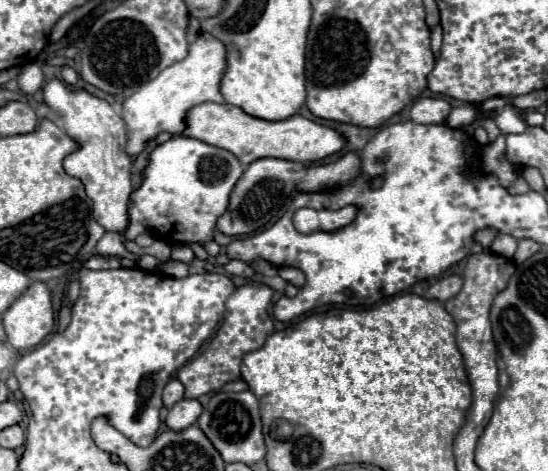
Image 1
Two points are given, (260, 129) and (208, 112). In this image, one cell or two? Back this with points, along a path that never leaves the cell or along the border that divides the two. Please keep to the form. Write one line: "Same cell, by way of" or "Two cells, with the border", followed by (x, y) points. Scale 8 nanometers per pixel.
Same cell, by way of (234, 124)

